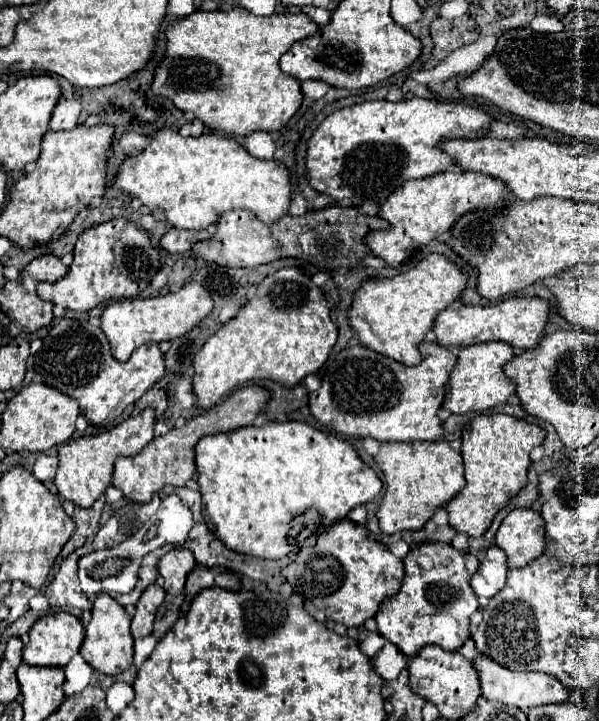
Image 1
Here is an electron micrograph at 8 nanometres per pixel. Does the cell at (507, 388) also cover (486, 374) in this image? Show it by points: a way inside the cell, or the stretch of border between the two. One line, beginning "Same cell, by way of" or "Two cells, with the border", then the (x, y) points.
Same cell, by way of (488, 384)

